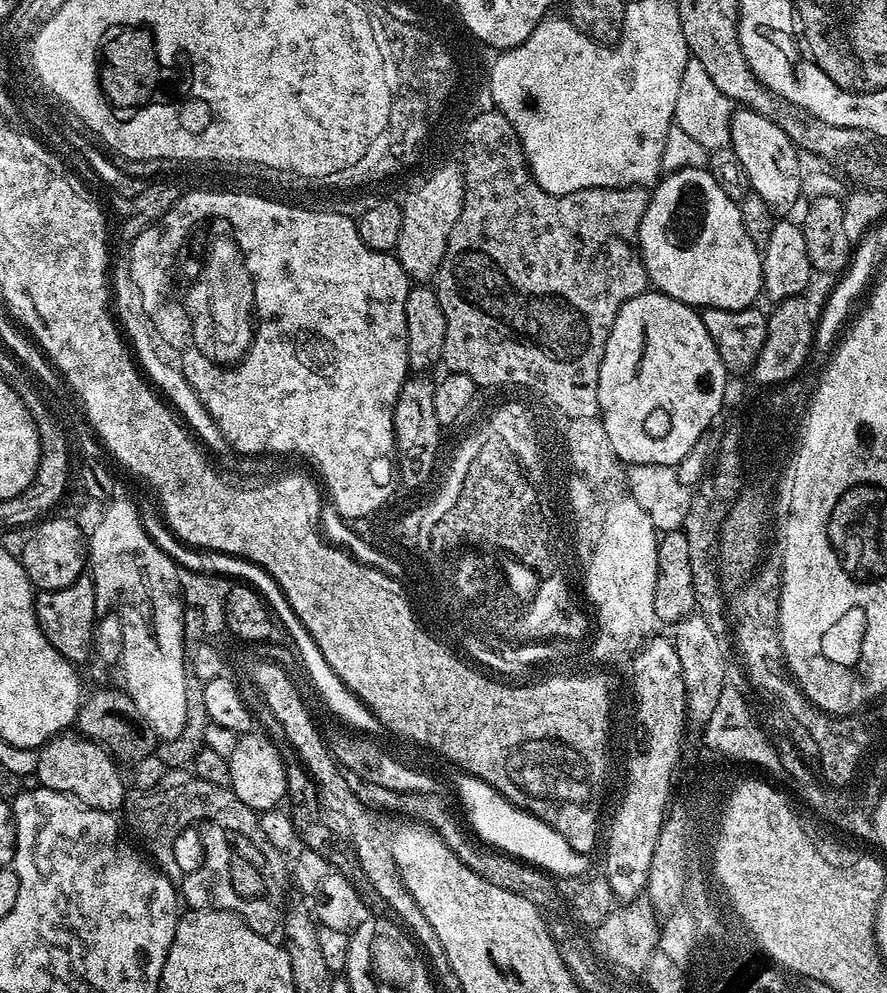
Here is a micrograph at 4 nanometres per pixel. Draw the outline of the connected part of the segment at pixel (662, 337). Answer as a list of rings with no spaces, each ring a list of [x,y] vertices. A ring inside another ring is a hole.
[[[655,290],[630,298],[618,310],[614,326],[608,331],[598,374],[599,419],[617,458],[628,466],[680,464],[690,454],[694,442],[705,439],[704,431],[717,423],[724,407],[724,391],[730,387],[728,379],[729,370],[706,330],[704,317],[691,304],[683,304]]]

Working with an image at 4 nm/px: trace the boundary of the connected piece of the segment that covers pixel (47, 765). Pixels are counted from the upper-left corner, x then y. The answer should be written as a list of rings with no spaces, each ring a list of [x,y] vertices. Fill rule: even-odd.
[[[61,734],[53,736],[39,749],[37,768],[34,776],[43,787],[55,792],[65,792],[73,800],[80,801],[87,808],[97,808],[113,814],[123,809],[126,799],[126,787],[120,777],[117,761],[108,749],[93,740],[79,734]],[[73,735],[73,736],[72,736]]]

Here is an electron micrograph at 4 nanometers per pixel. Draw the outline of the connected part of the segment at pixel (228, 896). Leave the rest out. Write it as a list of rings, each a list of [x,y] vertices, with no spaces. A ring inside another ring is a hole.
[[[204,822],[199,825],[199,830],[204,857],[202,858],[202,866],[198,866],[198,870],[187,873],[179,881],[178,892],[183,903],[194,912],[203,908],[233,912],[248,923],[250,930],[254,930],[254,934],[262,934],[269,938],[275,937],[282,924],[281,909],[276,909],[268,901],[268,898],[259,900],[242,898],[242,894],[237,894],[234,890],[234,882],[230,882],[230,862],[234,855],[234,844],[230,839],[228,829],[217,824]]]

